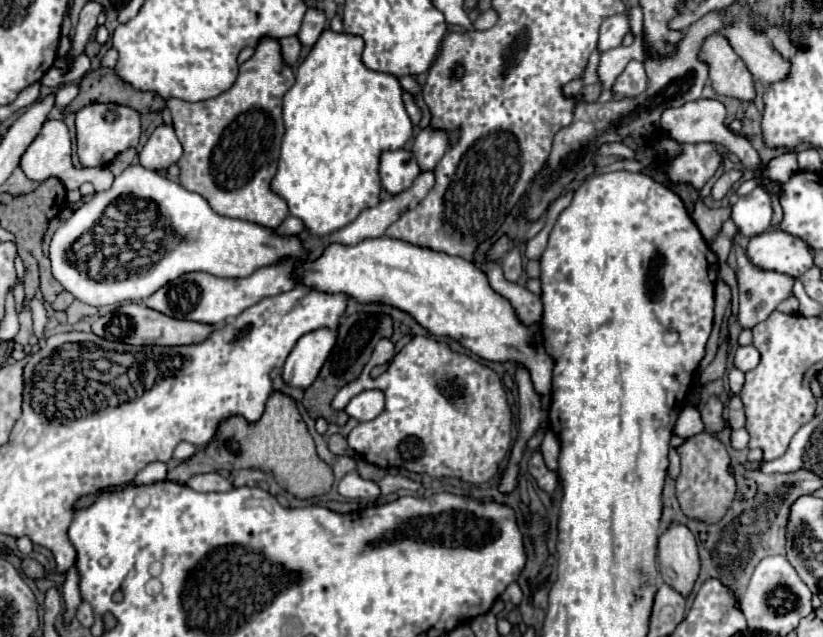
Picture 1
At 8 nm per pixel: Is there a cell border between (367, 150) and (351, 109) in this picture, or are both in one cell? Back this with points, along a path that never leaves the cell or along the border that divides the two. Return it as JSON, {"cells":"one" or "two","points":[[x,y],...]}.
{"cells":"one","points":[[367,148],[363,145]]}

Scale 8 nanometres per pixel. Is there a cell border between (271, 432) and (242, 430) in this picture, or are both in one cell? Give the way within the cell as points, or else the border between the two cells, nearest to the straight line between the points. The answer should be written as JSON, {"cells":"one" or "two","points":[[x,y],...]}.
{"cells":"one","points":[[257,433]]}

